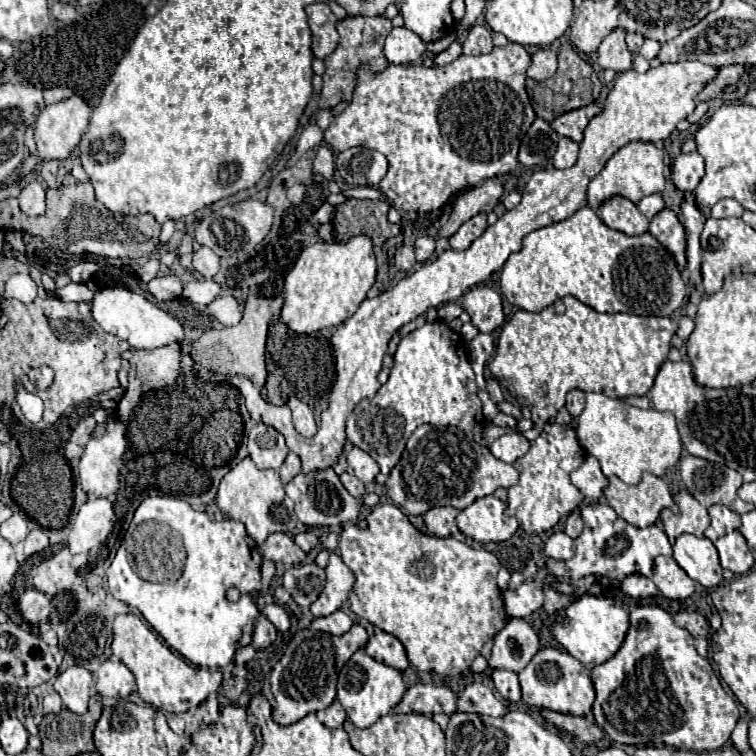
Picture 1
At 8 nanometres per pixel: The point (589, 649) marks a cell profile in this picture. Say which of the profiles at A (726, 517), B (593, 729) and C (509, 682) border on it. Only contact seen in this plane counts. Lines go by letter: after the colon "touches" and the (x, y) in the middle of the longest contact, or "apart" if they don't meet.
A: apart
B: apart
C: apart

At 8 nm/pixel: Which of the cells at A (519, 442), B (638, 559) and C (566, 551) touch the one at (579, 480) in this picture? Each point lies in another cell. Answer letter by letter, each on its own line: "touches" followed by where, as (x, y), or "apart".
A: apart
B: touches (595, 501)
C: apart

